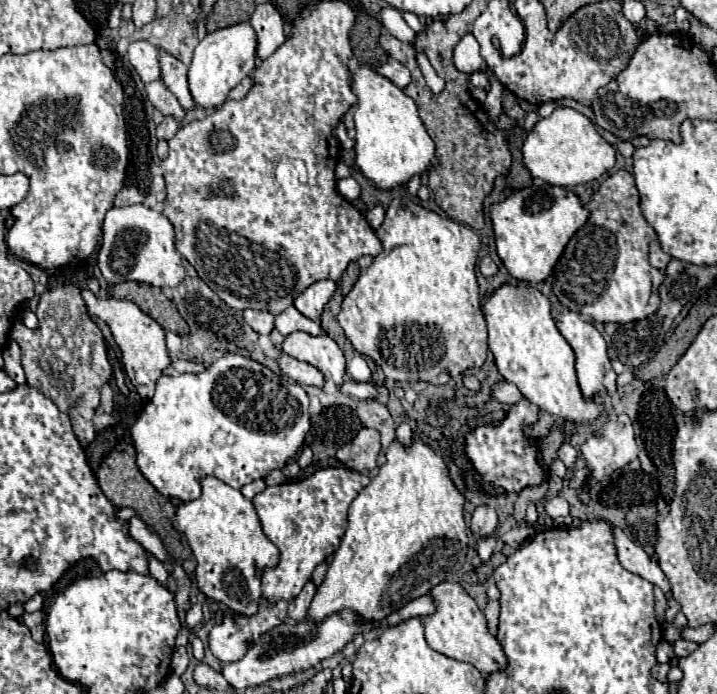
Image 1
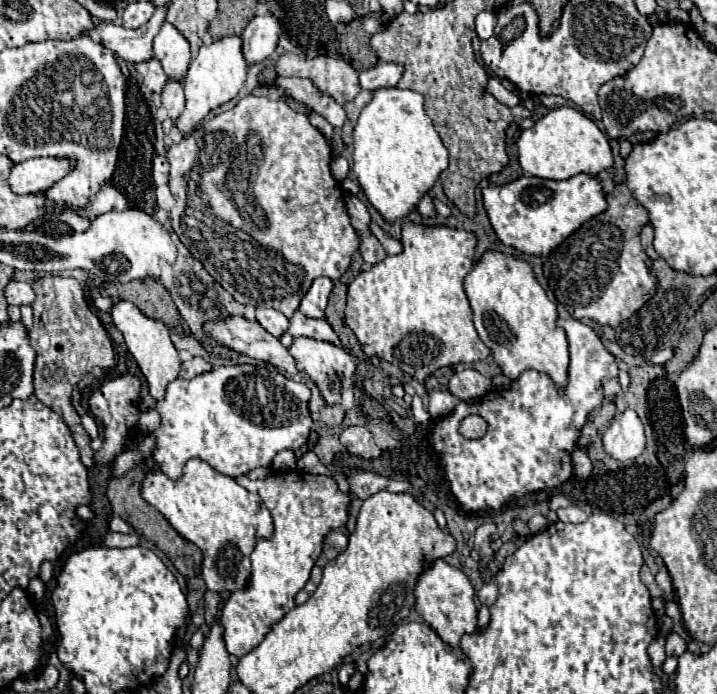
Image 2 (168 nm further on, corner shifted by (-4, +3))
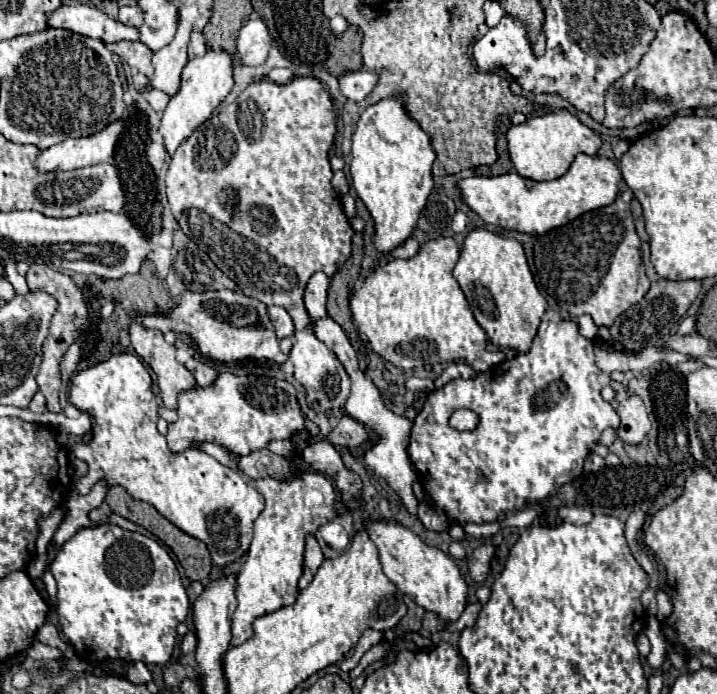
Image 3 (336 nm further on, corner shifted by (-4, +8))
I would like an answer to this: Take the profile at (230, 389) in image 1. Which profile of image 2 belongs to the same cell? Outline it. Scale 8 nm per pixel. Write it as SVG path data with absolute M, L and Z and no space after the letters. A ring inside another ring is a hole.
M235 365L235 367L215 367L209 373L197 375L195 379L175 379L167 387L167 395L157 403L157 411L161 413L161 427L155 431L157 449L153 453L153 461L163 469L163 473L171 479L181 477L185 463L191 457L199 457L207 461L213 469L223 475L239 477L247 475L251 469L269 467L275 453L283 449L297 451L307 443L313 421L307 409L311 393L305 383L295 383L275 369L261 369L253 365Z

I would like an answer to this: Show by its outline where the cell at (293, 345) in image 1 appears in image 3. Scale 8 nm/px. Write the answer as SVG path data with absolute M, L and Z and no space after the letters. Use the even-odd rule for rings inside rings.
M297 330L295 342L289 352L289 360L295 366L295 378L307 388L307 404L315 412L329 412L333 408L345 406L345 400L349 396L349 374L345 372L339 358L321 342L315 338L311 330Z

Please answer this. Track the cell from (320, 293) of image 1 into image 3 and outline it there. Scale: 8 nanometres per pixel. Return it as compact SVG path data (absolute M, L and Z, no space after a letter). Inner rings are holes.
M317 272L311 276L307 288L305 288L305 308L311 318L325 318L325 302L327 302L327 290L329 290L329 278L323 272Z

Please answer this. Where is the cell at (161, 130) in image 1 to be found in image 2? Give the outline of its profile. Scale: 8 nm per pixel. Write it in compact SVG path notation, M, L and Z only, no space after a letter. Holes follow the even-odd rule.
M169 79L169 83L165 83L165 87L161 91L161 101L163 101L163 107L167 109L169 117L175 121L181 115L181 111L185 109L183 85L175 79Z

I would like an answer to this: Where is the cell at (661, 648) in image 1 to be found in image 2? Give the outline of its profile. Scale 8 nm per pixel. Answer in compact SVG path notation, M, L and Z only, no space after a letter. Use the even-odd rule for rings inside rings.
M672 632L666 637L665 651L667 656L679 657L687 650L686 641L677 633Z

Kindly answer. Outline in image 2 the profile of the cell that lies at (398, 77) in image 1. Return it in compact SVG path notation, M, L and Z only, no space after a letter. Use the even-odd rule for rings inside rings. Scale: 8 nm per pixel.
M377 63L375 67L359 73L359 85L363 91L377 91L385 87L395 87L397 81L401 79L403 67L395 63Z

